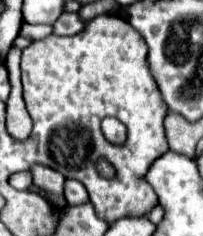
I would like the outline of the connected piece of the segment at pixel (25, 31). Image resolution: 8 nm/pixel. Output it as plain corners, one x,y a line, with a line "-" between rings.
24,24
24,26
20,28
20,36
28,38
28,40
42,40
42,38
46,38
48,34
52,34
52,26
46,26
46,24
40,24
40,26

